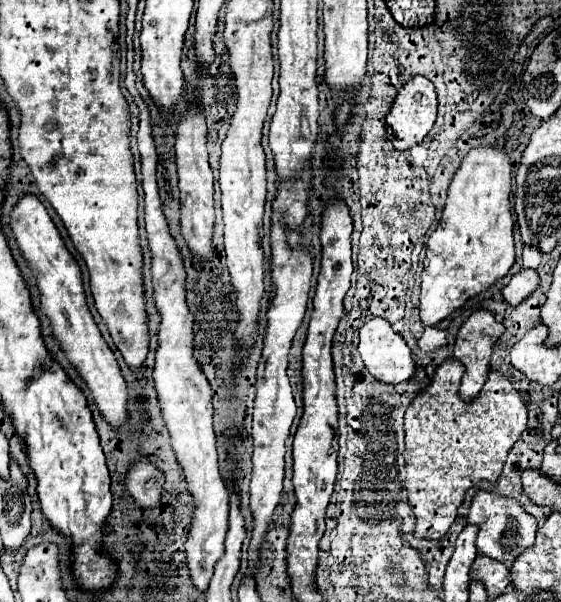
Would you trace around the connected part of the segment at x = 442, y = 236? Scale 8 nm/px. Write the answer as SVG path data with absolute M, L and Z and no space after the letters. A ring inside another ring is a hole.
M497 147L471 149L449 185L447 205L443 209L441 221L427 243L425 269L423 269L423 281L421 281L421 305L419 305L423 327L437 325L439 321L447 319L455 309L463 307L467 299L489 289L497 279L509 273L515 261L513 215L511 215L511 201L509 201L511 163L507 155L509 155L507 149L497 149Z

